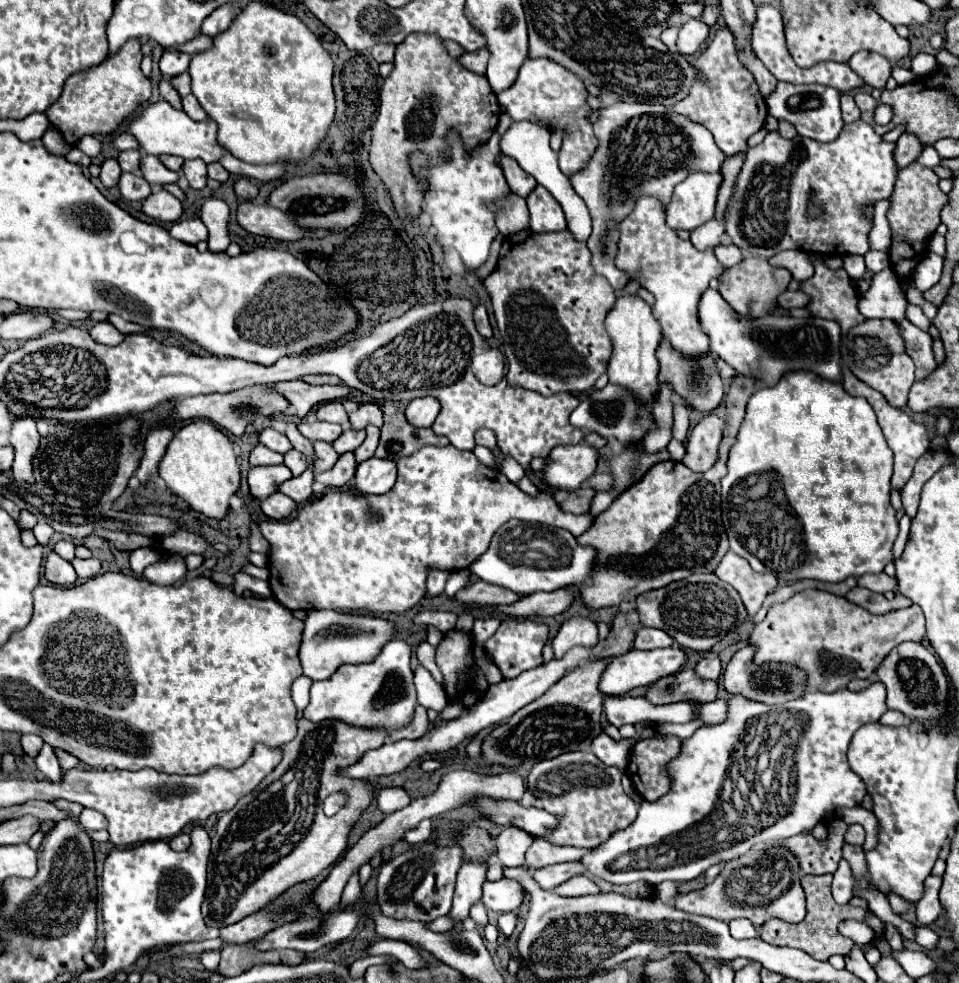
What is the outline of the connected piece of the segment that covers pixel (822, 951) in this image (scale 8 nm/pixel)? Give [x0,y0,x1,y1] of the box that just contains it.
[760,874,884,960]

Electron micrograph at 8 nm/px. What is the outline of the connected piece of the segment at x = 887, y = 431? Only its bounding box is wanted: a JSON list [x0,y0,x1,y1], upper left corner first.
[842,366,930,488]

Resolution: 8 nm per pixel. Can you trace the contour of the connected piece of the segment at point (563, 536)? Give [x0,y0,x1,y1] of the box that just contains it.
[470,520,594,596]

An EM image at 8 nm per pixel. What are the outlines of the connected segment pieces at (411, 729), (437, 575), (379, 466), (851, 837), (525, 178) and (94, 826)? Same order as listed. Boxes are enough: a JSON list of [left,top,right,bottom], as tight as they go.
[[390,706,430,740],[428,568,452,596],[354,458,396,494],[846,824,864,846],[500,156,538,198],[78,808,108,830]]

